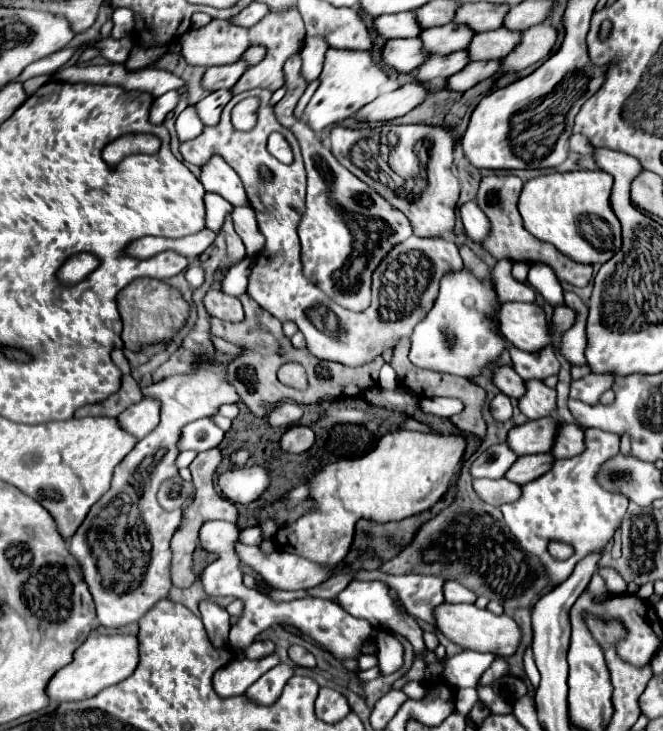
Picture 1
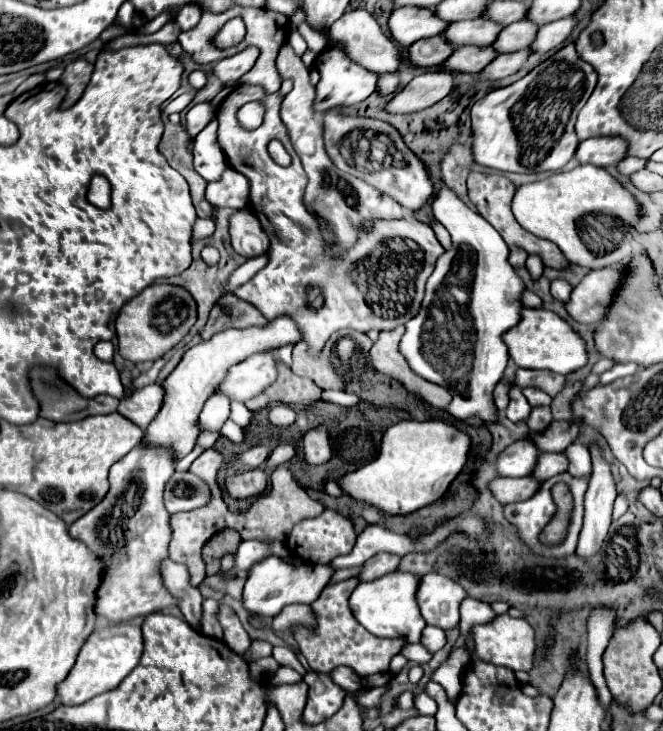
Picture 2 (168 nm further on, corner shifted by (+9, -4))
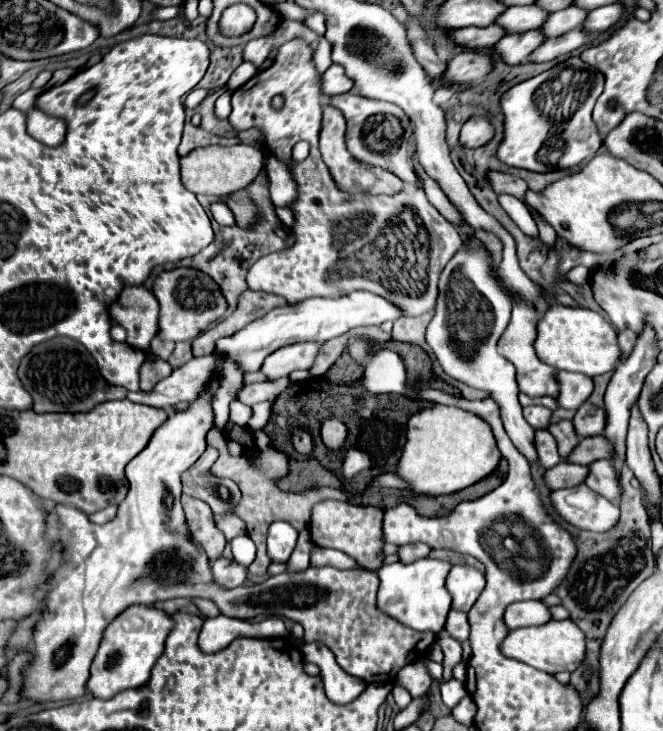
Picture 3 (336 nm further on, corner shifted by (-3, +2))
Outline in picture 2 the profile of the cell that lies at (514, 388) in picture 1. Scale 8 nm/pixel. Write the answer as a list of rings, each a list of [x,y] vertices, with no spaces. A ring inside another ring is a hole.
[[[516,385],[510,389],[510,411],[504,411],[504,415],[510,419],[510,421],[524,421],[528,417],[528,411],[532,411],[528,399],[524,397],[522,389]]]

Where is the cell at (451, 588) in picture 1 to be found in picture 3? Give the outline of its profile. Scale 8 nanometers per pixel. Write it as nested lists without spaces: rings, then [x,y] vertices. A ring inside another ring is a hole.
[[[520,601],[508,605],[504,613],[504,621],[508,629],[520,629],[520,627],[532,627],[532,625],[544,625],[552,619],[550,607],[544,601]]]

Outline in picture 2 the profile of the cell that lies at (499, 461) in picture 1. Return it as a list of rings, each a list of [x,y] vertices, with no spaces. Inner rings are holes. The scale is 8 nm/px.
[[[520,439],[506,447],[496,459],[498,477],[526,477],[536,465],[538,449],[528,439]]]

